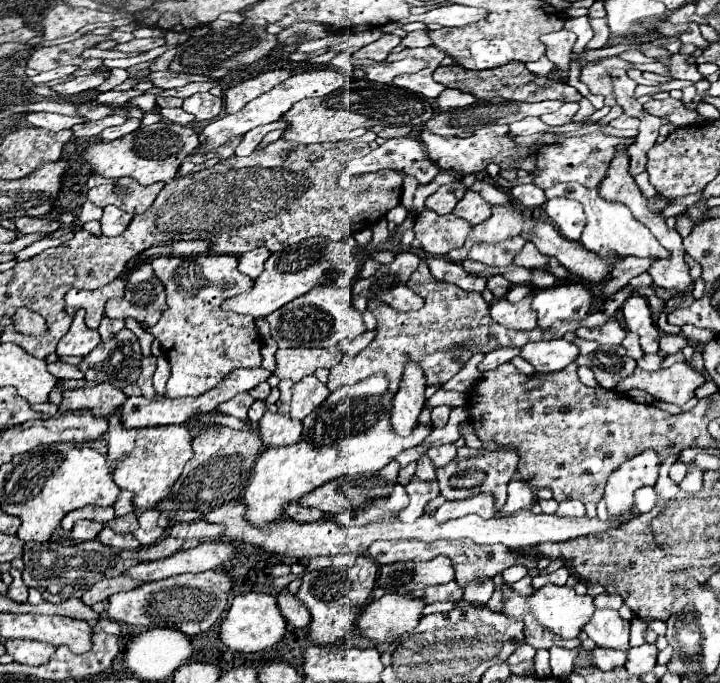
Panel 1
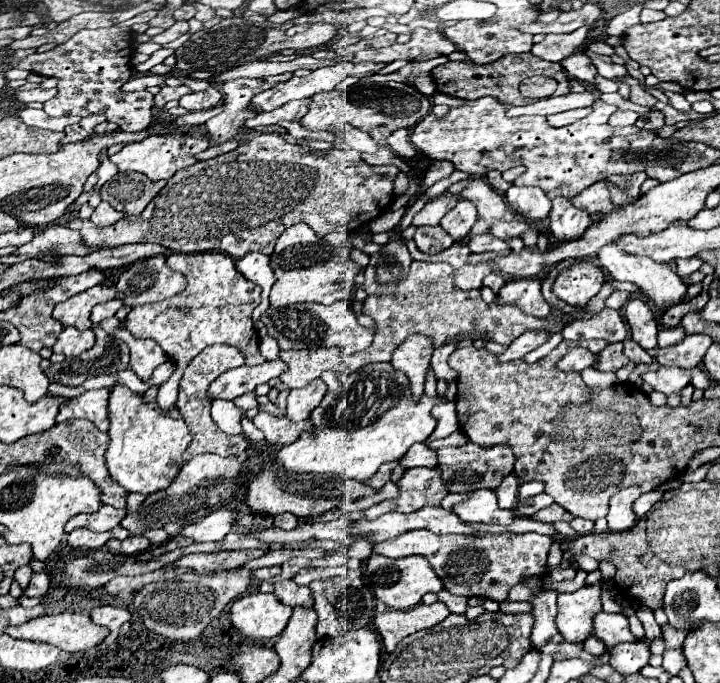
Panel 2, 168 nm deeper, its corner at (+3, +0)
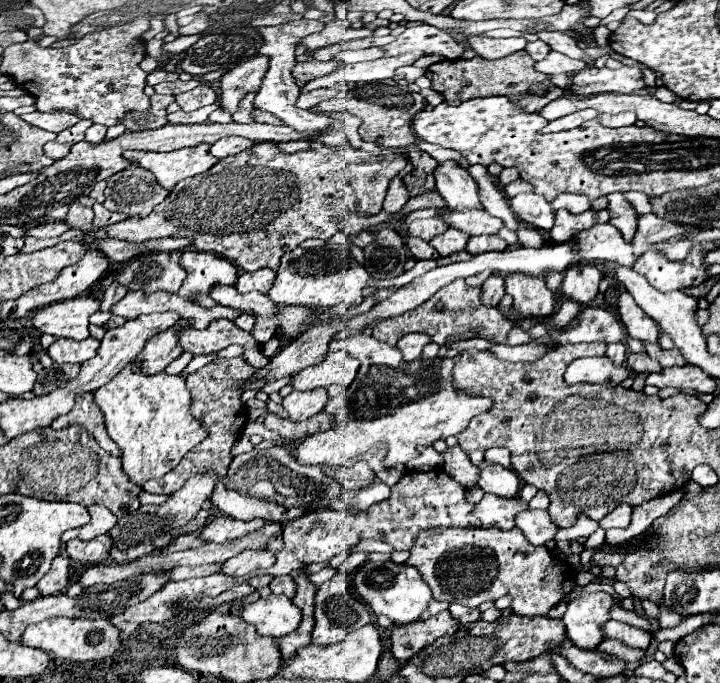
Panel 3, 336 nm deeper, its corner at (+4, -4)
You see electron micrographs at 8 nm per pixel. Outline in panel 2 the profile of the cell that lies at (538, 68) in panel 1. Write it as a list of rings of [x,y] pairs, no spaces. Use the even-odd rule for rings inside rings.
[[[582,26],[572,34],[548,34],[542,42],[534,44],[532,54],[540,60],[562,62],[588,44],[588,32],[592,26]]]

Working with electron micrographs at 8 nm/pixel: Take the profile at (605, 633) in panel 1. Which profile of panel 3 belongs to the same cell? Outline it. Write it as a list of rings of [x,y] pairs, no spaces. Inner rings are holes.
[[[609,620],[605,626],[605,636],[607,638],[615,638],[615,640],[621,640],[625,646],[633,646],[633,648],[649,648],[651,644],[651,634],[645,632],[645,630],[639,630],[639,628],[633,628],[629,624],[623,624],[623,622],[615,622],[615,620]]]

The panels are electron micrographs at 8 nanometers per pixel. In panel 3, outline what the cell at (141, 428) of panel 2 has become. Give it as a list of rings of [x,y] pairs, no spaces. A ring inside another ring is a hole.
[[[131,362],[109,384],[95,390],[93,398],[105,416],[109,436],[123,450],[125,474],[137,484],[165,476],[191,448],[207,438],[207,428],[191,414],[191,394],[181,374],[147,376],[137,362]]]

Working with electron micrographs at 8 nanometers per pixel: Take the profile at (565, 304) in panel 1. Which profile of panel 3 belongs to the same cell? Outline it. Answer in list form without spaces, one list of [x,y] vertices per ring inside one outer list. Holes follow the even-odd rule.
[[[577,264],[577,266],[567,268],[561,288],[567,298],[571,298],[579,304],[589,304],[597,296],[597,288],[599,288],[601,278],[603,278],[603,274],[599,272],[597,266]]]

